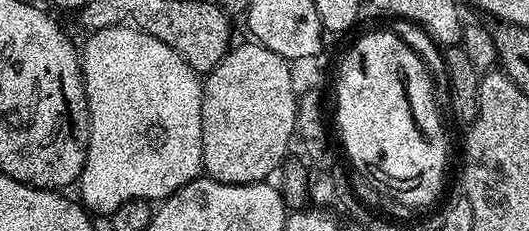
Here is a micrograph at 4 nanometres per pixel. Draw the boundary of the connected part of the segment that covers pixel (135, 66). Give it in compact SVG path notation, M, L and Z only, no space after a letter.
M97 28L91 33L92 36L82 44L82 55L80 57L80 72L84 75L84 93L88 99L88 153L84 169L80 172L78 189L79 199L83 207L89 213L104 212L110 214L122 206L122 202L131 200L146 200L149 202L163 202L173 196L182 186L197 179L201 175L204 159L202 158L202 98L204 89L201 77L182 59L166 42L154 38L145 32L139 32L136 28Z

